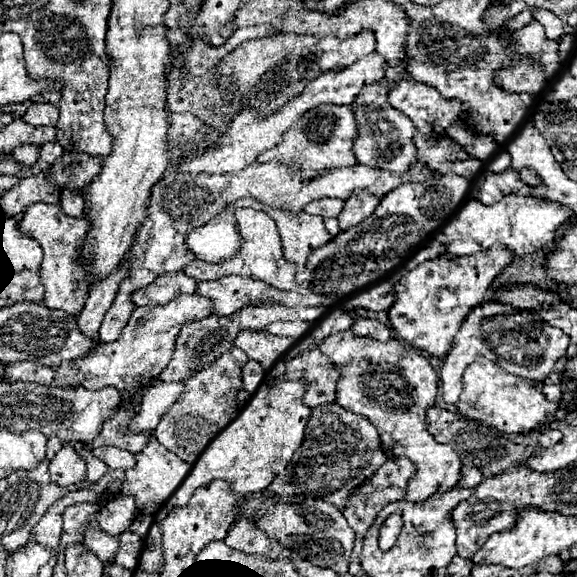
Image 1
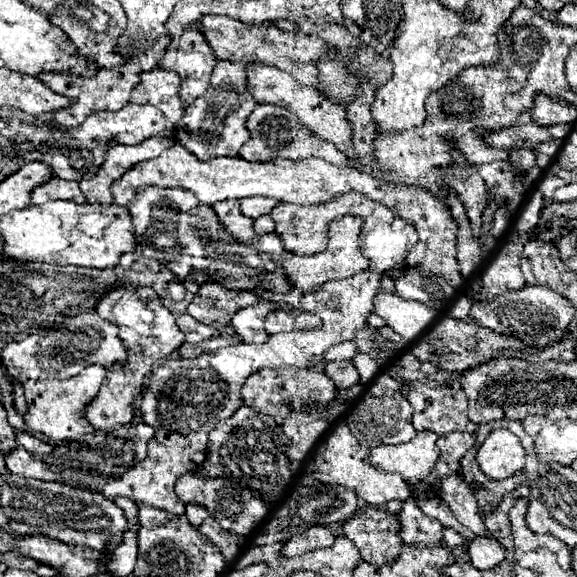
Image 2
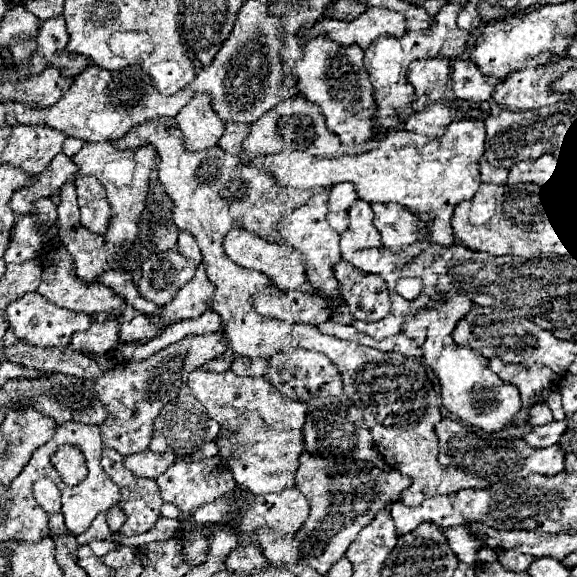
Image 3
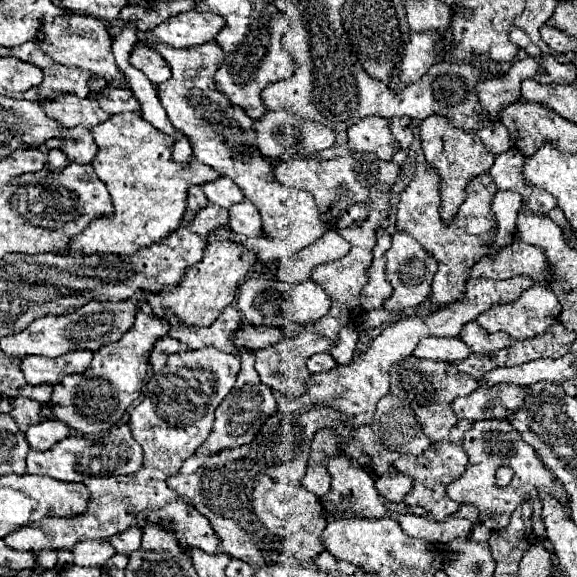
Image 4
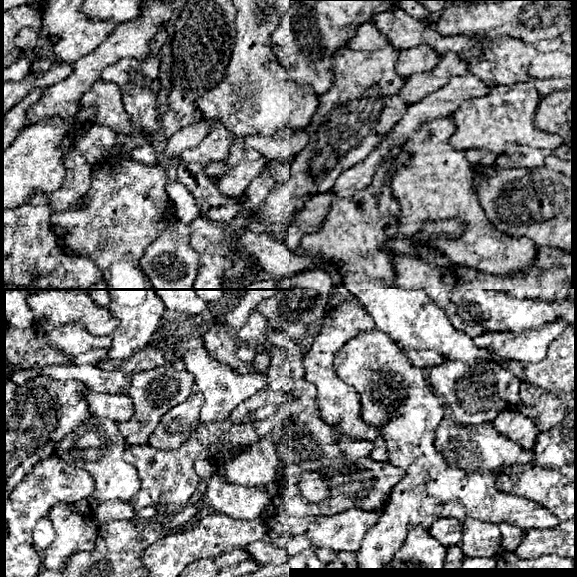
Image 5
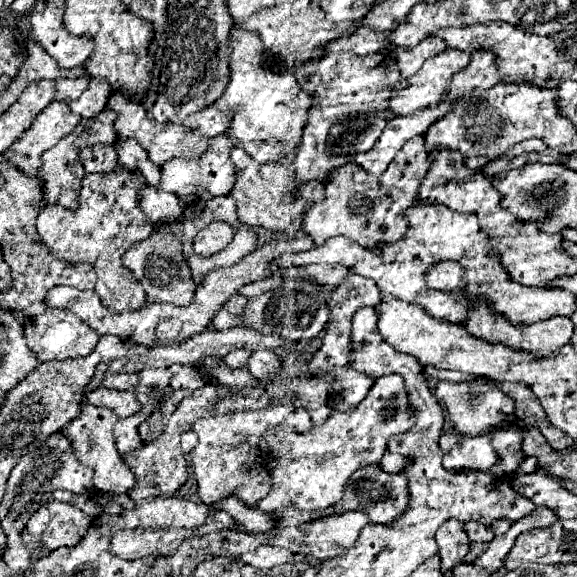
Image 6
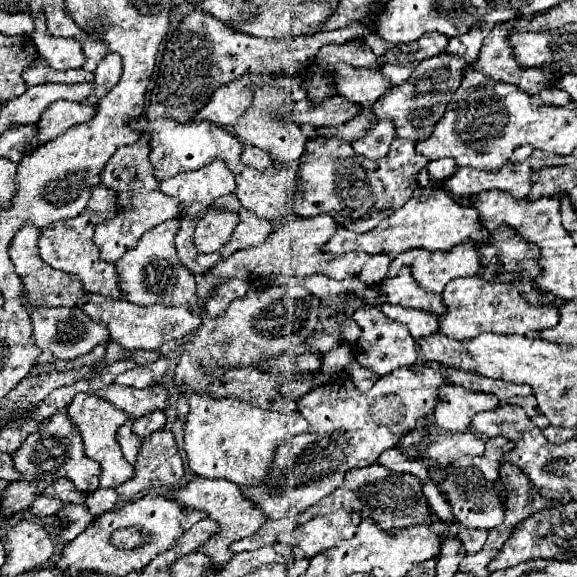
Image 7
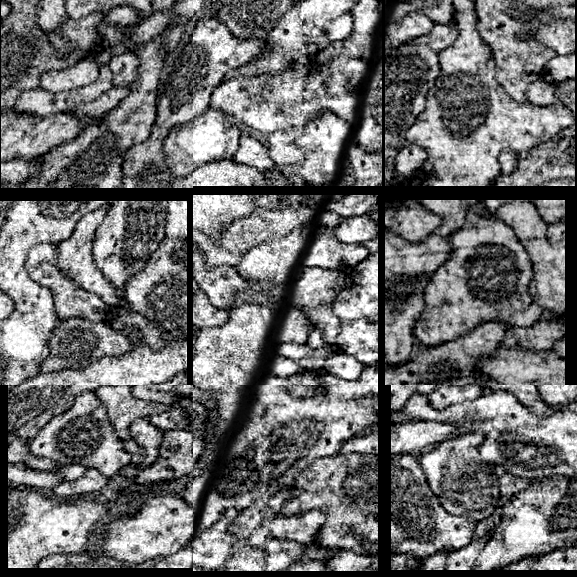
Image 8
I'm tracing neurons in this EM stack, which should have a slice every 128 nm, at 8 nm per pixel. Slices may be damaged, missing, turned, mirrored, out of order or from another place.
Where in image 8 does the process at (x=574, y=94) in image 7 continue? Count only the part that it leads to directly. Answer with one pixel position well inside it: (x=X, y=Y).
(x=560, y=69)

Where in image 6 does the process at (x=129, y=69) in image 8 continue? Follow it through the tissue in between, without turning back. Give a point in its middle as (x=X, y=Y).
(x=93, y=103)

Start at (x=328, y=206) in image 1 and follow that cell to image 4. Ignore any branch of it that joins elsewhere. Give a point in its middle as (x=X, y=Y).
(x=223, y=192)

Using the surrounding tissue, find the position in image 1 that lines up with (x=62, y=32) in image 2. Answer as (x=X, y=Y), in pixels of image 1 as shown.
(x=533, y=40)

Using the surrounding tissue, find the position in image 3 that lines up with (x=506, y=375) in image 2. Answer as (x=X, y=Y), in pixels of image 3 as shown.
(x=58, y=384)

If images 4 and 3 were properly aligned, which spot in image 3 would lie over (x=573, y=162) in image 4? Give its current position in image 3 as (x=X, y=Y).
(x=3, y=162)

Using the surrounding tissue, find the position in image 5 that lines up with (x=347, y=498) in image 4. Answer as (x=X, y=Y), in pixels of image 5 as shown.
(x=234, y=500)

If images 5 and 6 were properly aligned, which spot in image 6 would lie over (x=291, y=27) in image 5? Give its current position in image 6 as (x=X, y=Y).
(x=297, y=27)

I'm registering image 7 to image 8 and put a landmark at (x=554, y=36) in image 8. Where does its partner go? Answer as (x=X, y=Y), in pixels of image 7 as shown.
(x=568, y=47)

